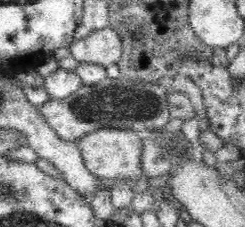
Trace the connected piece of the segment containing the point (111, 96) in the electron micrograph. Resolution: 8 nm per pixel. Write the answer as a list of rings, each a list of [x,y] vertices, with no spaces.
[[[185,73],[175,77],[174,82],[160,84],[144,82],[140,80],[119,78],[106,78],[100,83],[84,86],[72,93],[64,100],[49,100],[38,106],[38,110],[44,113],[46,121],[57,131],[62,139],[79,142],[92,130],[102,128],[127,129],[145,134],[160,125],[166,125],[170,116],[170,104],[168,97],[172,92],[182,92],[192,101],[194,107],[198,107],[198,113],[206,113],[202,103],[203,93],[195,81],[192,81]]]

